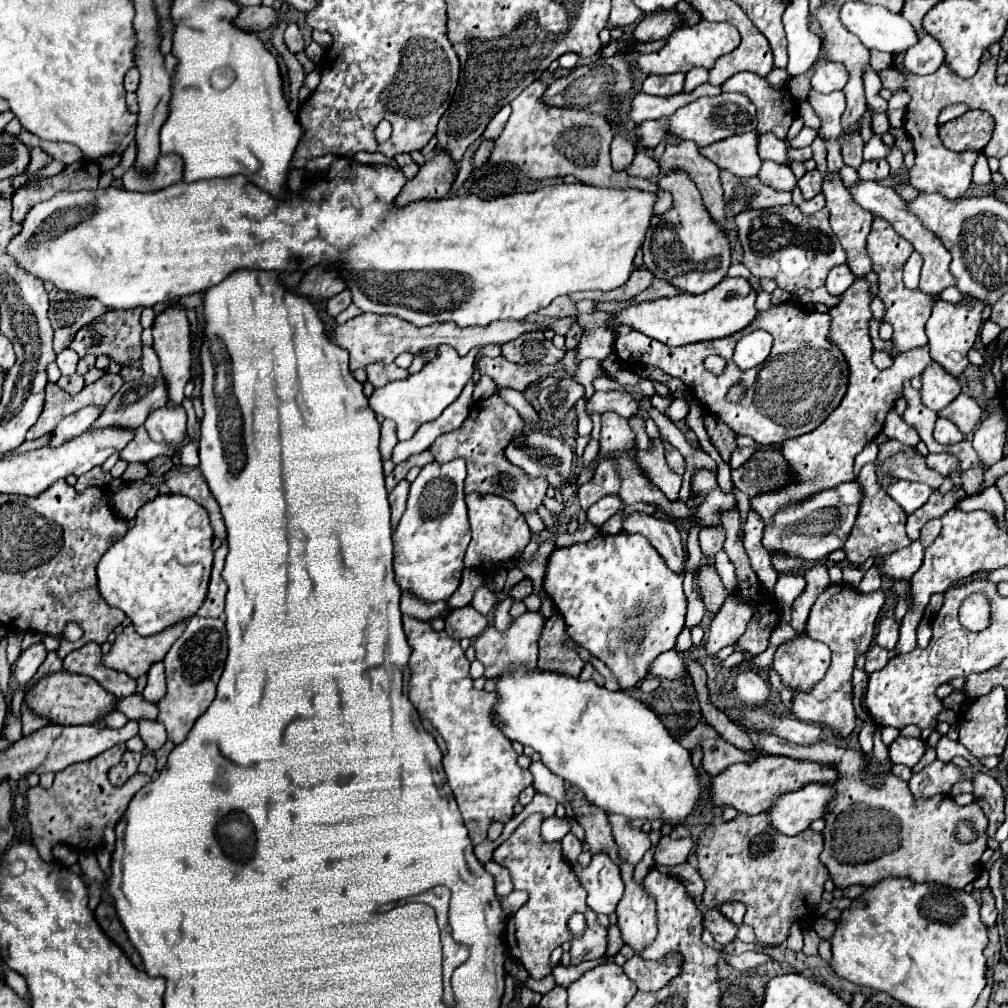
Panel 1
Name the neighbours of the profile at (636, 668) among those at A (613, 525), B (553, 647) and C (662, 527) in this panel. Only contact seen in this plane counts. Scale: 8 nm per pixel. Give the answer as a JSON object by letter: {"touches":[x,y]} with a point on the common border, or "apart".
{"A":{"touches":[612,534]},"B":{"touches":[567,633]},"C":{"touches":[655,549]}}

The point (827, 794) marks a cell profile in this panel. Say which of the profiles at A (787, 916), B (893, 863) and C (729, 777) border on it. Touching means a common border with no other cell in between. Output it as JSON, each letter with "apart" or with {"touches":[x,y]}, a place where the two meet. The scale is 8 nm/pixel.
{"A":{"touches":[781,831]},"B":{"touches":[831,800]},"C":{"touches":[799,789]}}

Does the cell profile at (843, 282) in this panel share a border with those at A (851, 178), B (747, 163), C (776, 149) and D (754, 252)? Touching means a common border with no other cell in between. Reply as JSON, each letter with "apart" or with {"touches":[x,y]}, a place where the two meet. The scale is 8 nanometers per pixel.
{"A":"apart","B":"apart","C":"apart","D":{"touches":[831,269]}}

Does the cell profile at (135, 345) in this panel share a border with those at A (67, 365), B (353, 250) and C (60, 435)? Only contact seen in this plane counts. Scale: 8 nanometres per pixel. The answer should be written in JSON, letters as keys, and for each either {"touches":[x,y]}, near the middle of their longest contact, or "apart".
{"A":{"touches":[74,351]},"B":{"touches":[125,310]},"C":"apart"}

